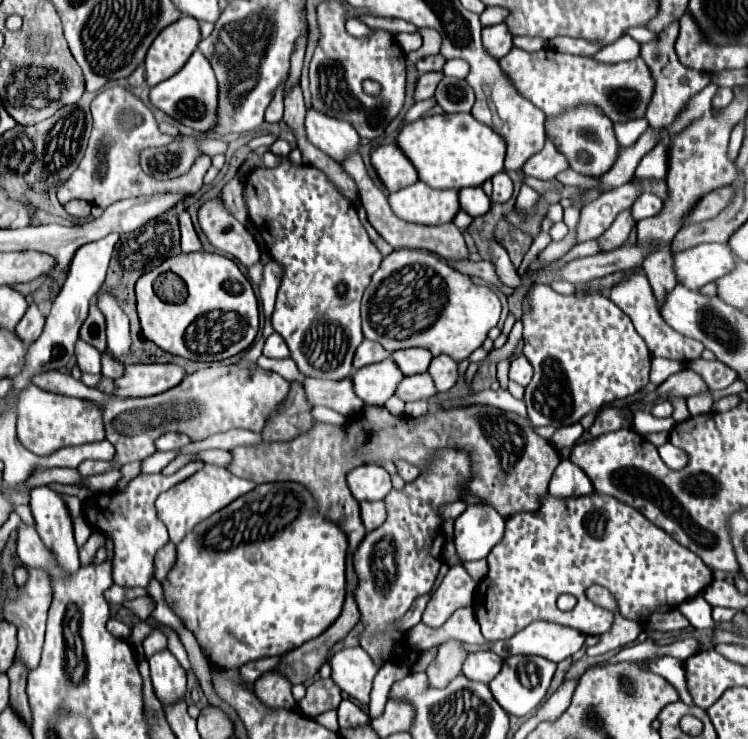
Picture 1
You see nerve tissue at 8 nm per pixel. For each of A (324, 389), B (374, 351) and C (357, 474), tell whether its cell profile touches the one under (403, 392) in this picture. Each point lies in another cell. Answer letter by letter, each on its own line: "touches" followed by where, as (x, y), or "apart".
A: apart
B: apart
C: apart

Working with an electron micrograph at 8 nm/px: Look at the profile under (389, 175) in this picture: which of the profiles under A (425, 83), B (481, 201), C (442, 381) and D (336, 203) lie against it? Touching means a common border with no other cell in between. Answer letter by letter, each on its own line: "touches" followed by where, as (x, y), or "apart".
A: apart
B: apart
C: apart
D: apart

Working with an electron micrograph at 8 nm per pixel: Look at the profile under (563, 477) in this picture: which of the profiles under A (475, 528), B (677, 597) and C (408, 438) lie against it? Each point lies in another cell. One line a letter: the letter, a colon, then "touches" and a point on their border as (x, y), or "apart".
A: apart
B: touches (569, 497)
C: touches (551, 476)

